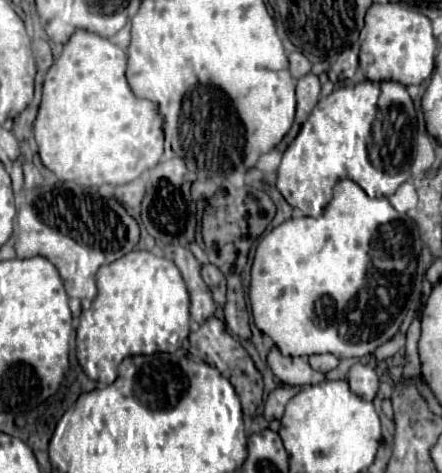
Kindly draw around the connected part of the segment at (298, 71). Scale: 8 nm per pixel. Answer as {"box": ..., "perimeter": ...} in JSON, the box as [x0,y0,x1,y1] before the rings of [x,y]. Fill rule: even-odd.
{"box":[288,52,312,78],"perimeter":[[[290,52],[288,60],[290,60],[290,74],[294,78],[302,78],[302,76],[306,76],[310,72],[312,64],[308,62],[308,58],[302,52]]]}

